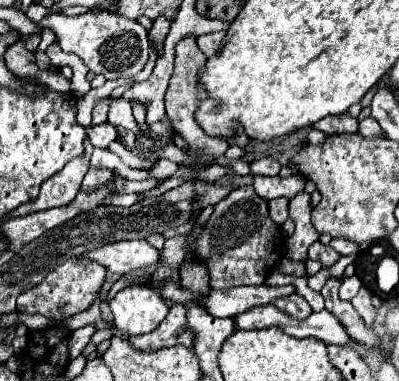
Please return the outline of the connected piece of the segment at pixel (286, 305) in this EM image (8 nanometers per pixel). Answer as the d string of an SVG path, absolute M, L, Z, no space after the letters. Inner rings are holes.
M300 294L278 298L274 300L274 306L278 306L282 312L286 312L290 318L296 318L296 320L306 320L312 314L310 304Z

